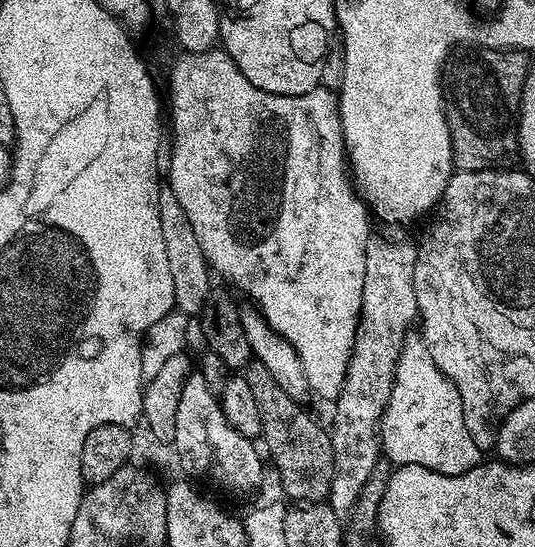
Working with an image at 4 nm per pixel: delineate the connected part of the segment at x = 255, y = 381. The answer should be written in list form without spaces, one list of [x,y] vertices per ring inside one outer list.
[[[251,361],[247,363],[245,367],[245,378],[249,381],[249,389],[253,389],[253,398],[257,401],[257,410],[261,413],[261,429],[263,430],[263,434],[261,436],[262,446],[265,448],[267,446],[266,454],[269,456],[271,454],[271,459],[275,462],[275,471],[279,474],[279,479],[283,482],[283,491],[288,495],[289,498],[295,499],[291,501],[302,501],[303,503],[318,503],[320,501],[326,500],[328,496],[331,494],[331,482],[333,481],[333,473],[335,470],[333,469],[333,445],[331,444],[330,434],[326,430],[323,431],[318,427],[317,424],[314,423],[313,420],[310,419],[309,416],[306,415],[305,412],[302,411],[300,404],[293,397],[289,397],[289,393],[285,393],[285,389],[281,389],[281,385],[277,385],[277,381],[273,381],[273,373],[269,373],[269,369],[265,369],[265,365],[258,361]]]

